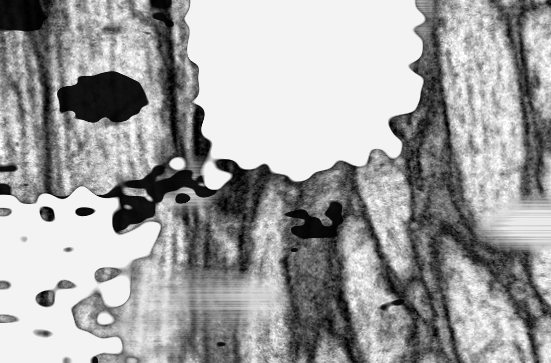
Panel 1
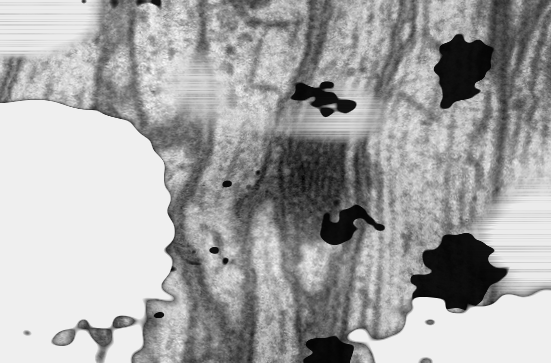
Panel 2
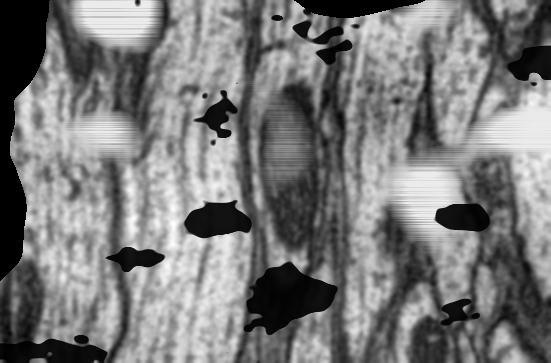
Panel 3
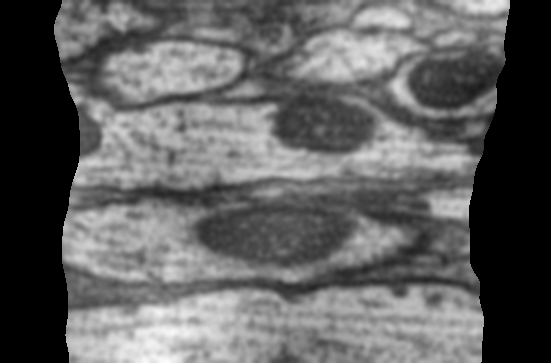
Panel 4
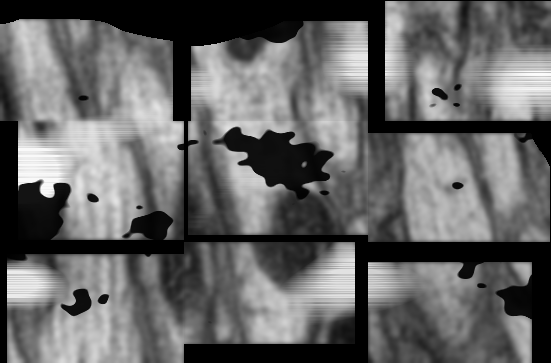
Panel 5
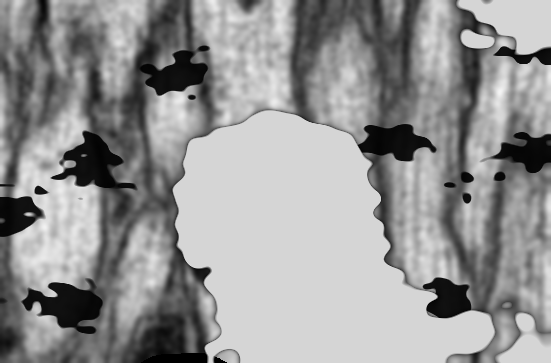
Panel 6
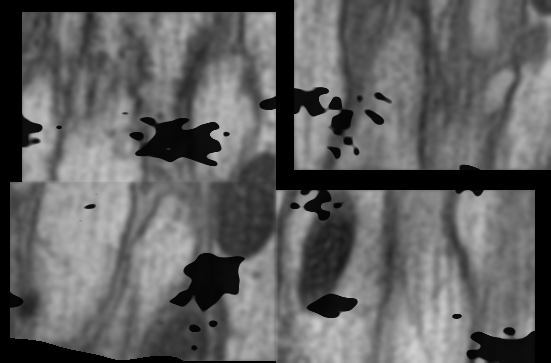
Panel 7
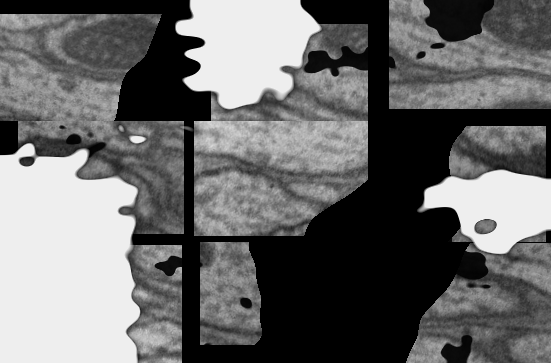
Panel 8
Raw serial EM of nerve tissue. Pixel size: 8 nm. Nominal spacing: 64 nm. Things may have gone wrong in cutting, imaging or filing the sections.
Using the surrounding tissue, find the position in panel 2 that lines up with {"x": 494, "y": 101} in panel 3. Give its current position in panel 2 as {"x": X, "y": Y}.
{"x": 117, "y": 85}

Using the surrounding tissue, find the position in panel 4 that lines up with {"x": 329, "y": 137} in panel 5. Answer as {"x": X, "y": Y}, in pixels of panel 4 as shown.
{"x": 216, "y": 78}

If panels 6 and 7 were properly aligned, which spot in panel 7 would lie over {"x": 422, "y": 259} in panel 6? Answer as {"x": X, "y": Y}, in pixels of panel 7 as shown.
{"x": 423, "y": 255}

